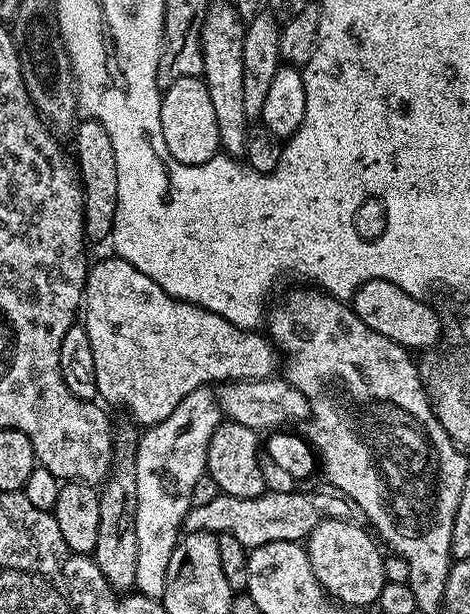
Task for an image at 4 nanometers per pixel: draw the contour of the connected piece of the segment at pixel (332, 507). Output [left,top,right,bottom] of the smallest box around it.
[182,485,364,549]

